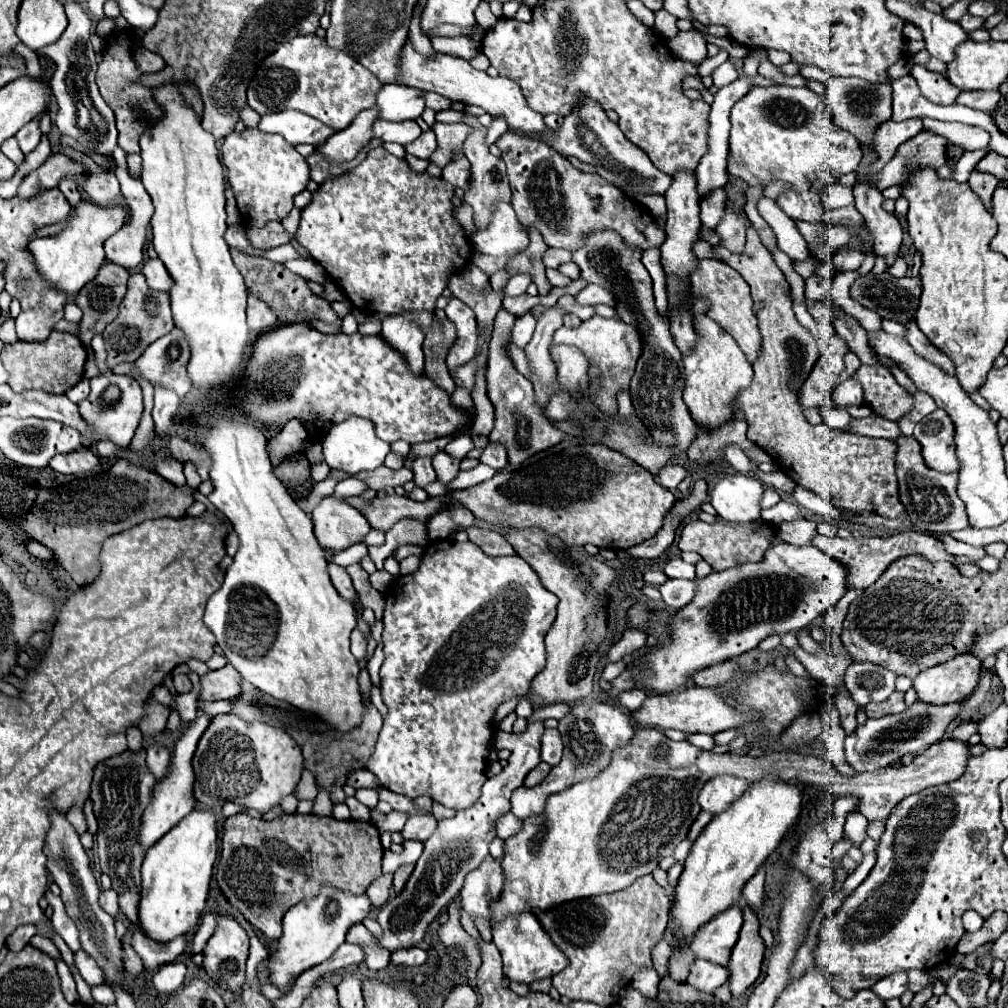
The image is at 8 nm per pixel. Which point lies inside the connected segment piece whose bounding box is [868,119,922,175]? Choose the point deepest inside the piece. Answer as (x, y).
(889, 136)

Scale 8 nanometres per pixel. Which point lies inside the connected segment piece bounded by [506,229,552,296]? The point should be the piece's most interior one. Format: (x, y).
(530, 262)

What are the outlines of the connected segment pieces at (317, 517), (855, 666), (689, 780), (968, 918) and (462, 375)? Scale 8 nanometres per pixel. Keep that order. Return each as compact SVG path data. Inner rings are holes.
M348 477L348 479L344 479L344 481L337 484L334 497L326 497L326 499L320 501L320 505L312 513L312 523L314 523L314 535L316 535L322 549L344 551L344 549L352 547L354 543L362 543L362 539L370 531L370 525L368 525L366 517L360 511L356 511L354 507L344 503L344 497L360 496L367 489L368 486L364 485L360 479Z
M852 663L846 671L844 683L852 699L858 705L866 705L870 701L886 701L894 691L894 679L894 671L886 667L874 663Z
M638 727L632 739L632 745L620 749L614 753L612 763L606 771L602 771L596 779L582 781L574 787L568 787L560 793L554 793L546 801L546 809L538 817L530 817L524 821L524 827L518 835L504 841L506 855L502 859L502 871L506 875L506 887L502 889L502 895L490 903L490 923L498 925L502 919L518 913L532 913L534 909L548 911L550 907L556 907L564 901L574 901L580 897L590 895L602 895L602 893L614 893L618 889L628 887L632 881L636 881L642 875L652 873L652 869L658 865L662 857L668 857L674 853L674 847L688 835L694 819L698 817L698 789L704 787L706 781L710 781L714 775L734 775L742 777L748 783L756 783L758 779L768 779L768 775L778 775L786 781L802 781L802 783L816 783L824 785L836 795L854 795L860 803L860 813L868 819L888 819L890 811L896 803L900 803L904 797L922 791L924 787L950 783L952 779L962 777L966 771L966 763L970 759L970 749L966 741L958 739L942 739L928 749L924 749L920 755L914 757L914 761L906 767L884 767L880 771L872 773L858 773L856 777L844 777L840 775L830 763L822 757L802 755L796 751L782 751L782 753L770 753L762 757L748 757L748 755L714 755L708 751L702 751L688 741L670 741L654 727Z
M966 911L962 917L962 925L966 931L978 931L982 927L984 919L980 919L980 915L976 911Z
M474 361L462 365L462 367L454 373L454 381L456 381L456 385L466 387L466 389L472 391L472 387L474 387L474 369L476 369L476 367L474 367Z

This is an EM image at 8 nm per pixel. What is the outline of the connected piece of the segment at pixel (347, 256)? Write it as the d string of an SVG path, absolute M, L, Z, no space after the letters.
M376 147L368 153L368 157L354 169L350 169L346 175L338 177L338 179L330 179L330 183L324 183L318 187L318 191L312 193L312 201L302 209L300 215L300 227L296 233L296 239L300 245L304 245L312 259L318 261L328 275L342 287L342 291L346 293L348 301L362 313L384 313L384 315L392 315L392 313L404 313L404 311L414 311L414 309L422 309L422 311L434 311L436 309L436 299L442 295L442 291L448 285L448 275L462 271L462 267L466 267L466 263L470 263L472 257L472 243L464 237L462 225L456 221L454 217L454 187L450 187L450 183L446 183L442 177L434 179L426 173L414 173L410 169L410 165L406 163L406 159L398 159L394 155L390 155L384 147Z

